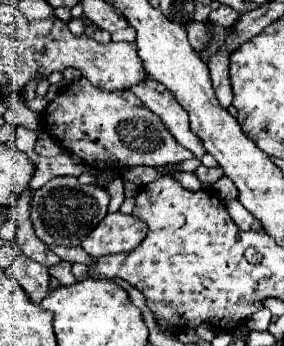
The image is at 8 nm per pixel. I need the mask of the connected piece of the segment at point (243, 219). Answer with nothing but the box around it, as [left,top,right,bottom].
[226,199,262,231]

